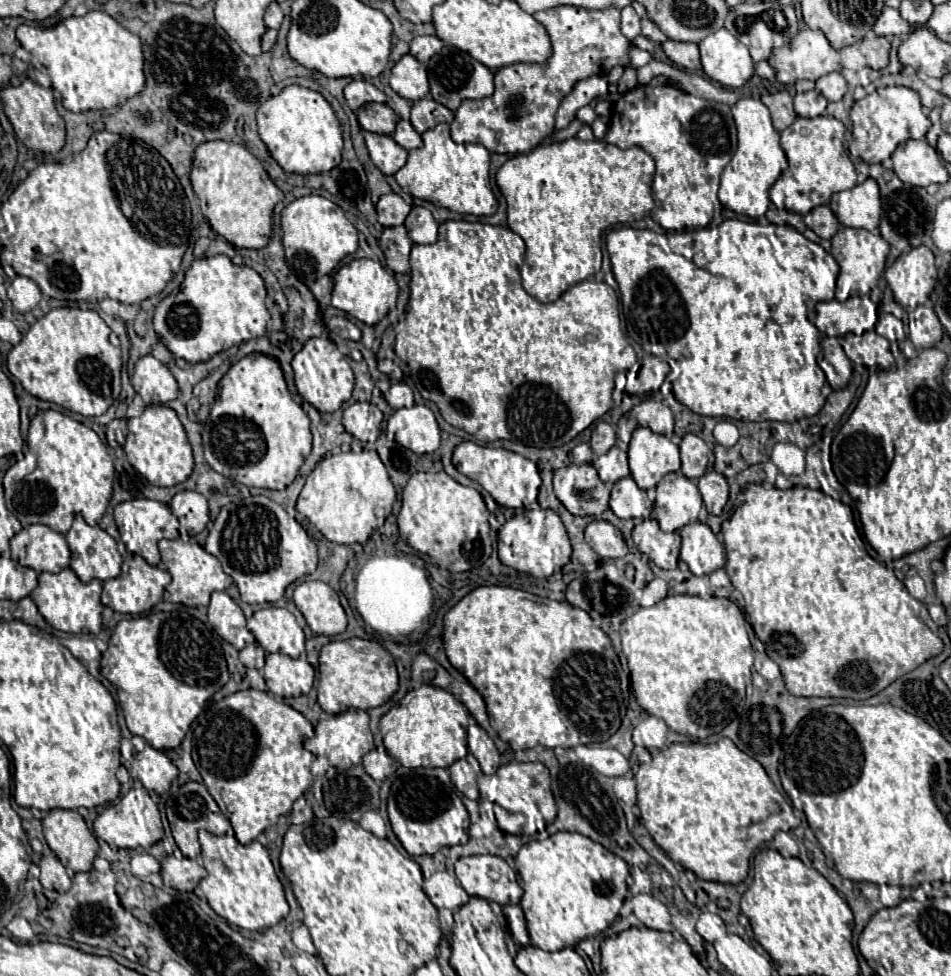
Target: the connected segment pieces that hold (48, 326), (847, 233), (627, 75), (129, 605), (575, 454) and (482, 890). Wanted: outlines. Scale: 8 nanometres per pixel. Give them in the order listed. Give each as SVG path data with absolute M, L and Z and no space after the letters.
M54 308L42 318L38 318L30 330L22 336L20 344L16 344L8 354L8 370L14 378L20 380L26 392L40 400L54 402L66 410L78 412L82 416L100 416L120 394L120 340L108 328L108 324L100 318L96 310L80 310L80 308Z
M840 228L832 238L832 250L830 250L834 260L840 264L835 298L846 300L853 295L869 293L877 285L880 274L884 272L888 250L890 250L888 242L878 234L872 234L868 230L856 230L856 228Z
M626 68L618 83L618 92L624 94L638 85L637 73L633 68Z
M132 556L130 562L124 562L124 572L112 580L104 582L102 604L120 614L142 614L150 612L154 604L162 600L164 588L170 584L170 574L158 566L150 566L142 556Z
M578 444L570 450L570 460L572 464L584 464L584 462L590 462L590 456L592 456L592 450L588 444Z
M466 856L456 862L456 876L470 896L480 896L500 906L518 904L522 898L516 872L500 856Z

